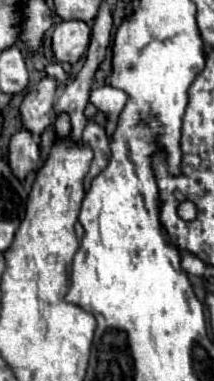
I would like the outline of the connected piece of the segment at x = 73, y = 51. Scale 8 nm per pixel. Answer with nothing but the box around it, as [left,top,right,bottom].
[53,21,91,65]

